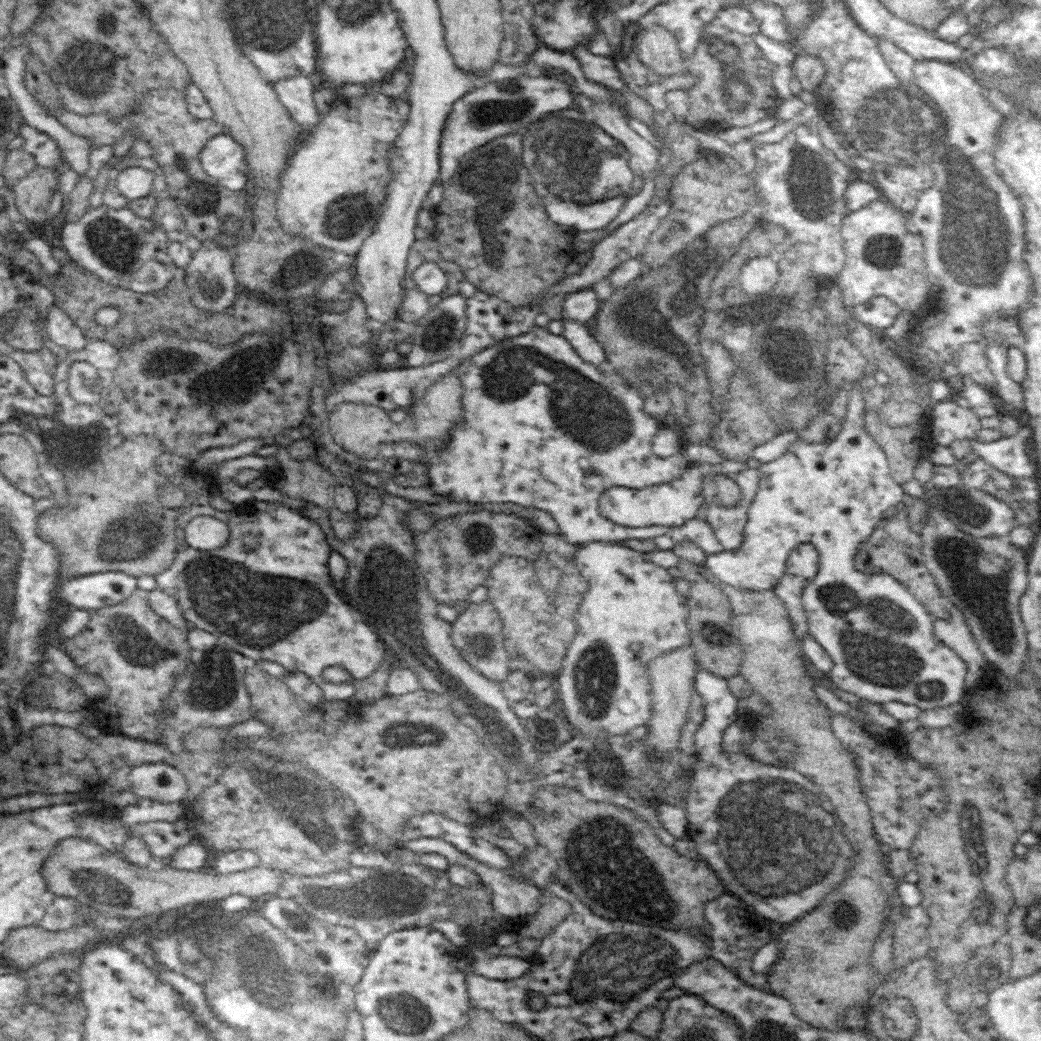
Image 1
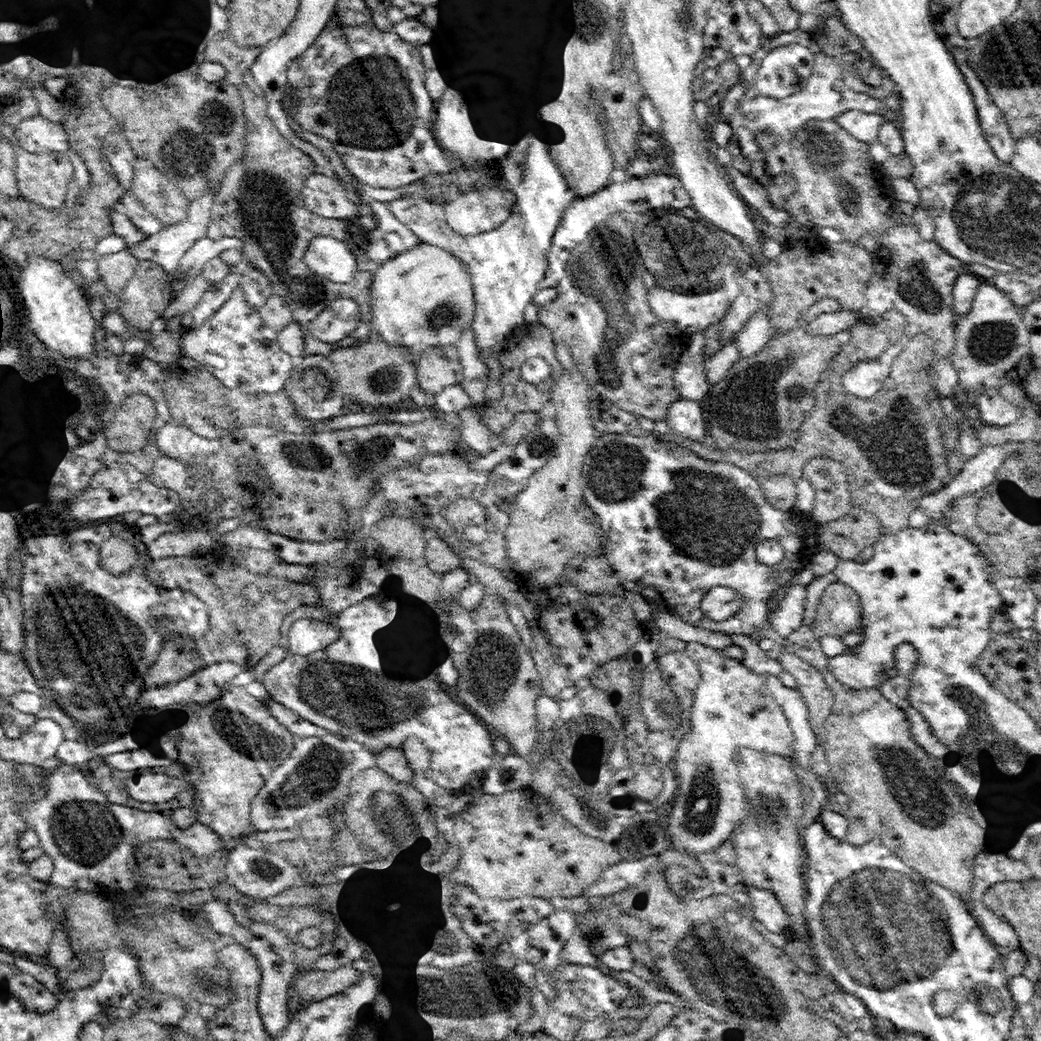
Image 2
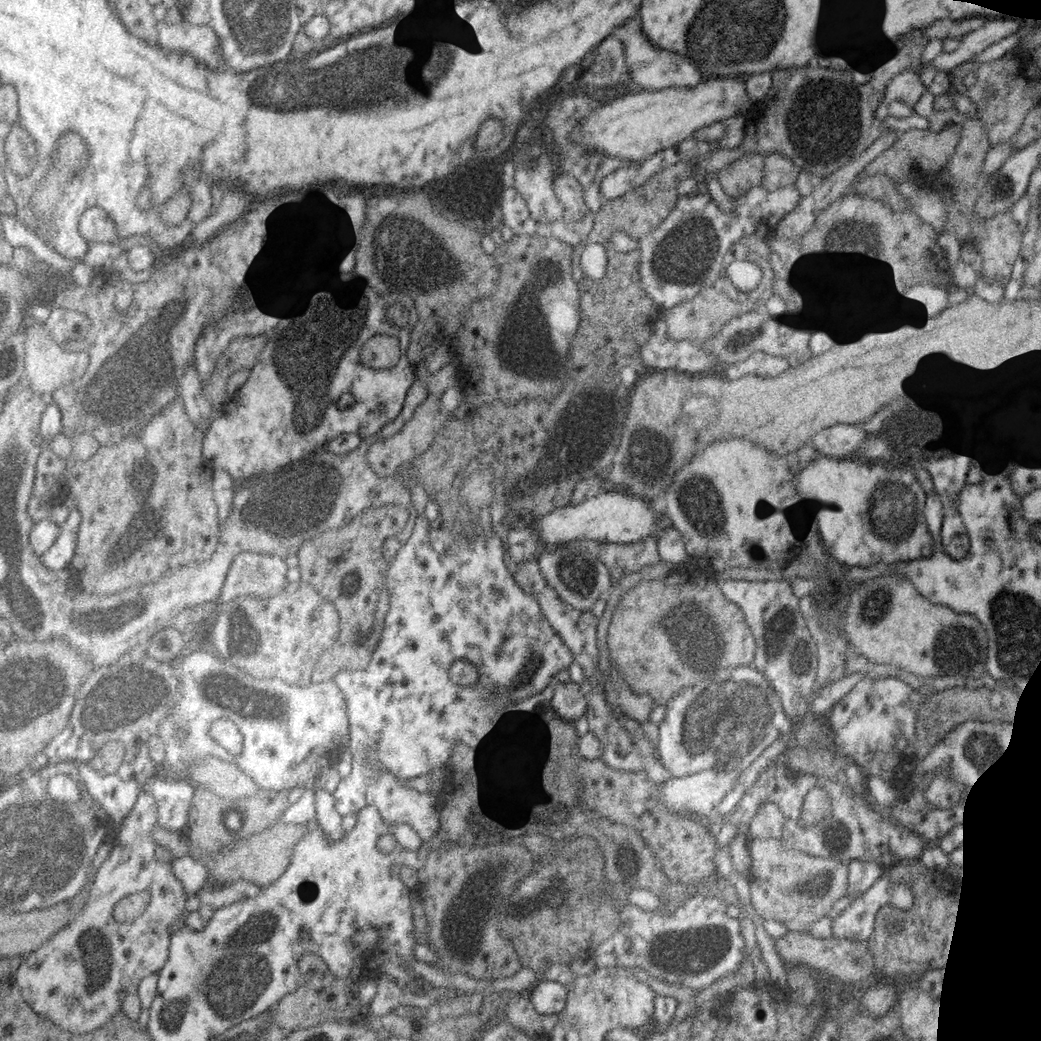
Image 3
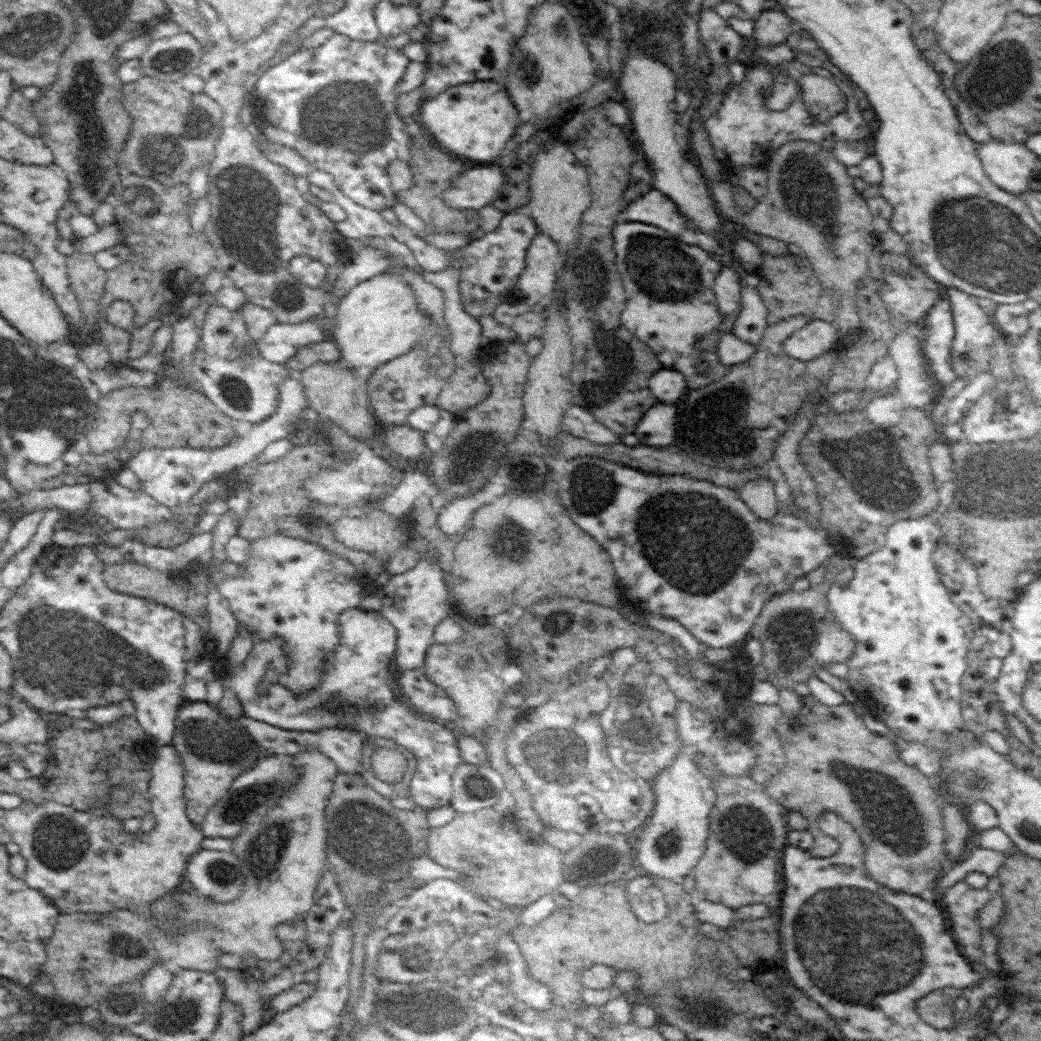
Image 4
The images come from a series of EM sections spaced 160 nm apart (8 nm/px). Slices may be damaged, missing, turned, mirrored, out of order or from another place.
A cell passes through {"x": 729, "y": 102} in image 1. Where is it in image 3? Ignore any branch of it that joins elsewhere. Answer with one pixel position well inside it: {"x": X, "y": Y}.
{"x": 788, "y": 887}

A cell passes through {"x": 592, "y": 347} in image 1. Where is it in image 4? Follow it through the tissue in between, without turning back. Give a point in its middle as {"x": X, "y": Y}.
{"x": 658, "y": 428}

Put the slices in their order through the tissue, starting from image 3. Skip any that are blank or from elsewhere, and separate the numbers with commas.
3, 1, 2, 4

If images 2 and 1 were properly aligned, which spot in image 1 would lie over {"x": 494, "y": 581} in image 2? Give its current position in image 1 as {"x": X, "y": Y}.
{"x": 387, "y": 487}

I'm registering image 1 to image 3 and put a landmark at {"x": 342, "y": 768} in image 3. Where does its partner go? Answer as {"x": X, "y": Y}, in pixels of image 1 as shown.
{"x": 659, "y": 538}

